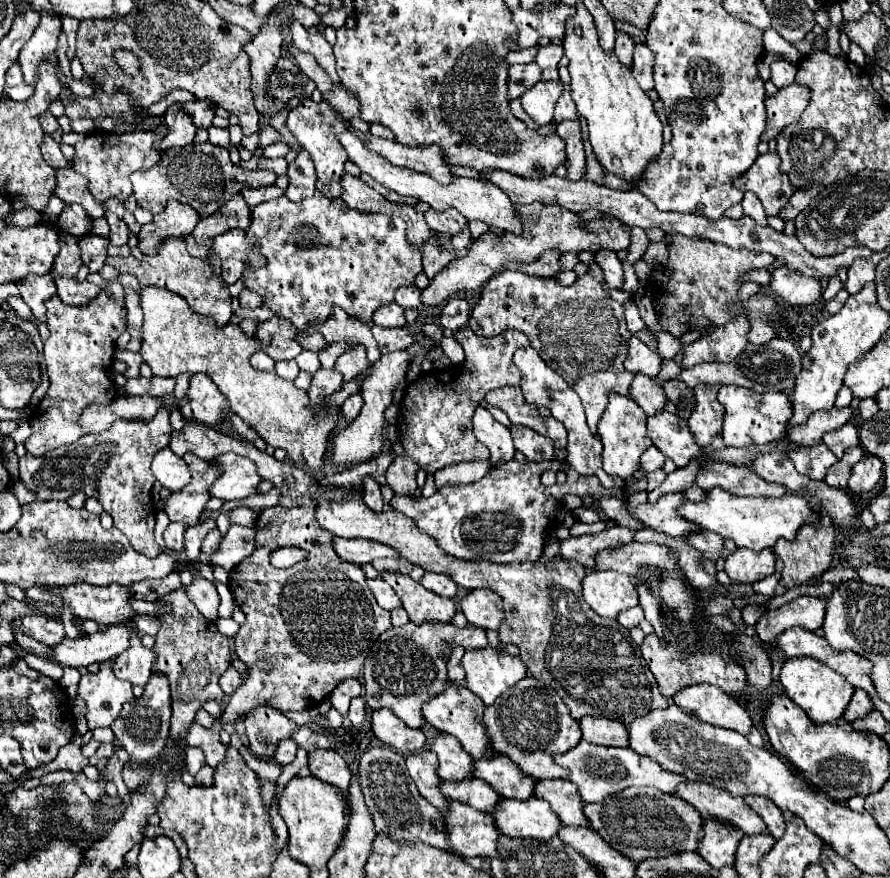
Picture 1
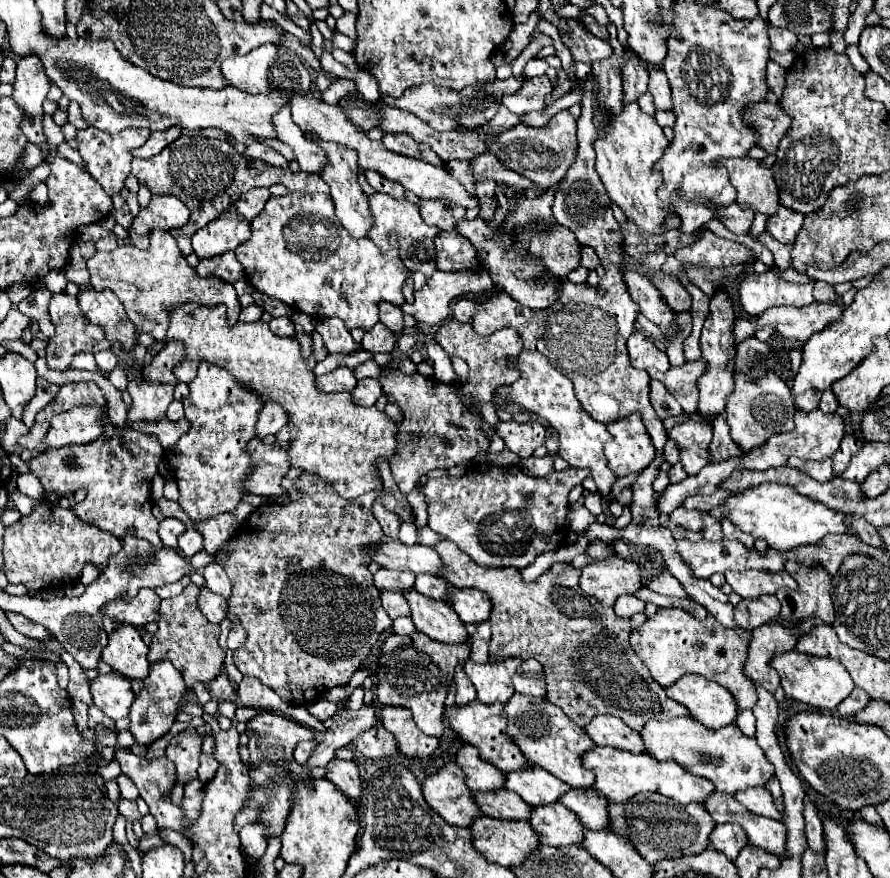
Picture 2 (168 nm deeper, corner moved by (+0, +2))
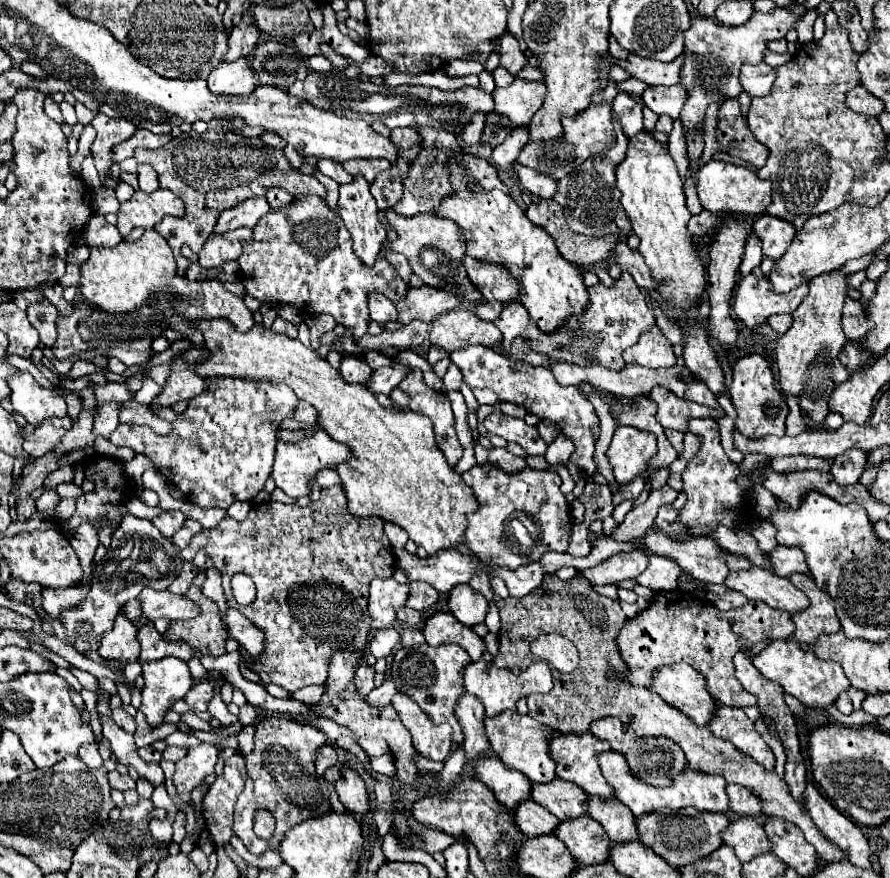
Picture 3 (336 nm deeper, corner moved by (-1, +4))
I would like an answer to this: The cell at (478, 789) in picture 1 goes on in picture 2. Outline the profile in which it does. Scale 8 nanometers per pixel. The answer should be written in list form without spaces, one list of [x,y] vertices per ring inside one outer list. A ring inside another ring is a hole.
[[[500,789],[500,791],[494,791],[494,793],[474,793],[474,799],[480,805],[482,813],[490,815],[494,819],[530,821],[532,807],[508,789]]]

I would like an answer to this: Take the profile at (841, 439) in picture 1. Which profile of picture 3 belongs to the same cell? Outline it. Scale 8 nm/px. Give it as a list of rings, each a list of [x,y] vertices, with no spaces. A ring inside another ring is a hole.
[[[861,449],[847,451],[843,455],[837,455],[831,465],[831,475],[839,485],[853,485],[859,481],[863,469],[865,469],[867,453]]]

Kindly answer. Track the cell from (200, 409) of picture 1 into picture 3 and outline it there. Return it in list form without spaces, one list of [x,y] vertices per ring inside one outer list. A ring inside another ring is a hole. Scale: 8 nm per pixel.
[[[215,377],[215,379],[207,379],[207,385],[209,389],[193,397],[185,413],[177,415],[177,419],[173,421],[173,431],[169,435],[161,437],[149,431],[147,427],[121,423],[111,433],[111,443],[117,447],[129,447],[137,453],[147,455],[157,467],[157,471],[171,485],[175,485],[185,497],[193,497],[193,499],[187,499],[189,503],[195,503],[203,509],[205,507],[227,509],[235,501],[253,499],[263,489],[263,483],[267,481],[269,471],[273,467],[279,423],[281,419],[291,415],[297,403],[297,395],[293,395],[293,391],[283,383],[251,381],[241,377]]]

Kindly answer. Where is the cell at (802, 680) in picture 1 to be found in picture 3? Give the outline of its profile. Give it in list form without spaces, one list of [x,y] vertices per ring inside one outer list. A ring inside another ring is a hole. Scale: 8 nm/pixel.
[[[773,641],[769,643],[755,659],[755,667],[761,671],[763,677],[767,677],[773,683],[779,683],[785,693],[793,695],[807,707],[819,707],[825,709],[835,703],[835,699],[851,687],[849,679],[845,677],[845,671],[839,663],[833,661],[823,661],[813,655],[809,647],[803,647],[799,643],[789,643],[789,641]]]

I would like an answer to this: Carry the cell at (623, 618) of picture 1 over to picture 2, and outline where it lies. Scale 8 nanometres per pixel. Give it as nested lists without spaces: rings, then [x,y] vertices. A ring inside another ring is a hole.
[[[622,595],[616,600],[614,609],[618,611],[618,615],[622,617],[632,617],[634,613],[643,612],[646,603],[642,600],[637,599],[633,595]]]

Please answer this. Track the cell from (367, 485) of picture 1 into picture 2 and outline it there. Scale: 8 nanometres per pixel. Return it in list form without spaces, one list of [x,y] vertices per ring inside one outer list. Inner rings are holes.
[[[376,501],[376,503],[374,503],[374,517],[376,517],[376,519],[378,519],[378,523],[382,525],[384,535],[388,535],[388,537],[396,539],[398,529],[400,529],[400,517],[396,517],[396,513],[392,513],[392,511],[384,509],[380,501]]]

